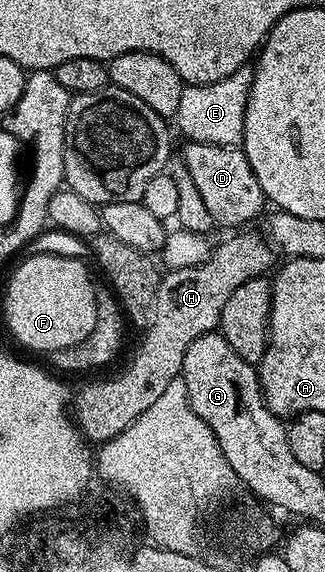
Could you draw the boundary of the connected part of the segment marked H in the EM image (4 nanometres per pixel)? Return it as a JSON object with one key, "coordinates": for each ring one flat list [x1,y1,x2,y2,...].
{"coordinates":[[245,232,234,233,237,235,226,242,218,241,201,263,168,271,157,285,155,304,151,304,149,320,143,326,145,335,129,367,118,378,93,382,75,394,71,402,71,417,81,435,90,443,100,444,119,436,123,428,143,416,143,412,147,412,147,408,151,408,151,404,155,404,157,397,167,389,167,384,180,378,187,348,199,336,212,334,220,327,223,304,227,304,231,292,235,292,239,284,268,275,274,269,274,247,260,233,241,233]]}

